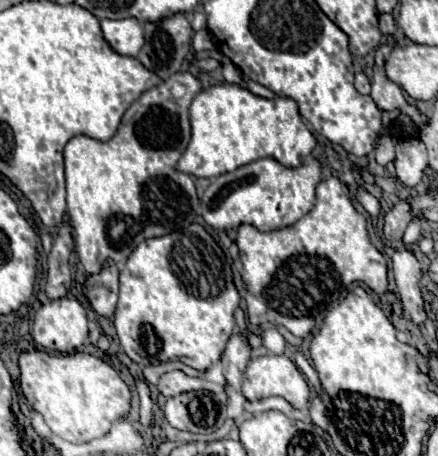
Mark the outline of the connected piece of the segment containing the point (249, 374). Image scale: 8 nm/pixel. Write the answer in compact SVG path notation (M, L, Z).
M276 354L258 356L248 362L242 394L248 400L282 396L294 408L306 408L310 402L310 390L302 372L290 358Z

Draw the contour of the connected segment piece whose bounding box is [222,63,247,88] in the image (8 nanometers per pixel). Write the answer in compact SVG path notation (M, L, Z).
M233 63L224 64L222 66L222 74L226 82L238 84L243 88L247 88L246 83L241 76L241 70Z

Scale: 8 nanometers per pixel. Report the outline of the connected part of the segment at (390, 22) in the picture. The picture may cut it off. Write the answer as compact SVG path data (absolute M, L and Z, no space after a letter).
M383 14L379 17L379 27L386 40L393 40L393 34L396 31L396 23L392 14Z

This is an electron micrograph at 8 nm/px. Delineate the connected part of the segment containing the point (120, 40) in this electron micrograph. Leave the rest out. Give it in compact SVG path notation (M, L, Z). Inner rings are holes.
M102 20L106 42L124 56L138 56L144 46L144 28L138 20Z

